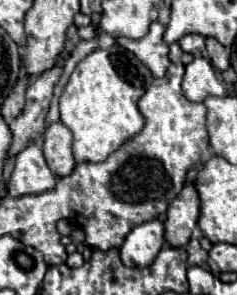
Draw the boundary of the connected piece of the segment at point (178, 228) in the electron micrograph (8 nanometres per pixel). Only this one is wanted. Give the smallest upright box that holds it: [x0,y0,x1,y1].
[165,183,199,247]

